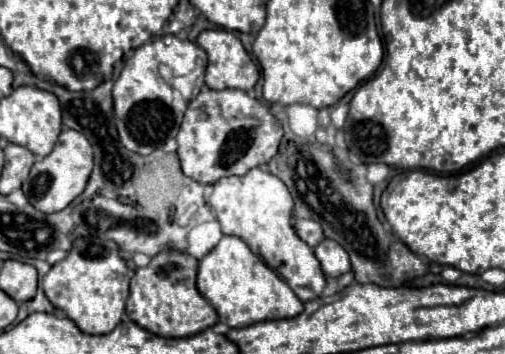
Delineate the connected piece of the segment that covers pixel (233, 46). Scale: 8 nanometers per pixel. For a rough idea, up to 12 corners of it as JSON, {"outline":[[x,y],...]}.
{"outline":[[204,30],[206,86],[252,90],[258,66],[237,33]]}

